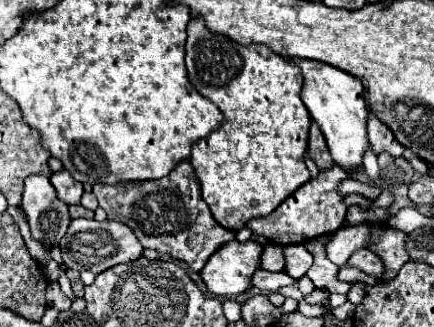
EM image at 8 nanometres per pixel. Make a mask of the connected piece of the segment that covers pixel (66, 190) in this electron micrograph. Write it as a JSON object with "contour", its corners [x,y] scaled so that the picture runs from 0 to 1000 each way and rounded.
{"contour":[[[134,523],[115,541],[115,560],[124,566],[134,609],[147,615],[152,627],[180,627],[189,602],[189,566],[157,529],[157,523]]]}

